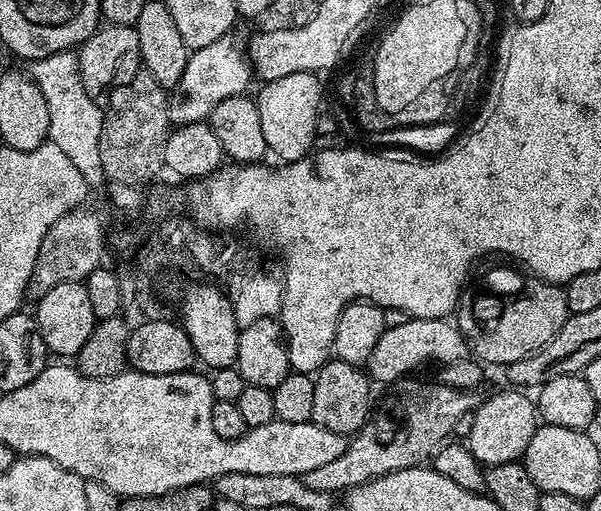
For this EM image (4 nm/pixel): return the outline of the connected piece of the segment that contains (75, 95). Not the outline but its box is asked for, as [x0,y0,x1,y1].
[29,51,105,189]

